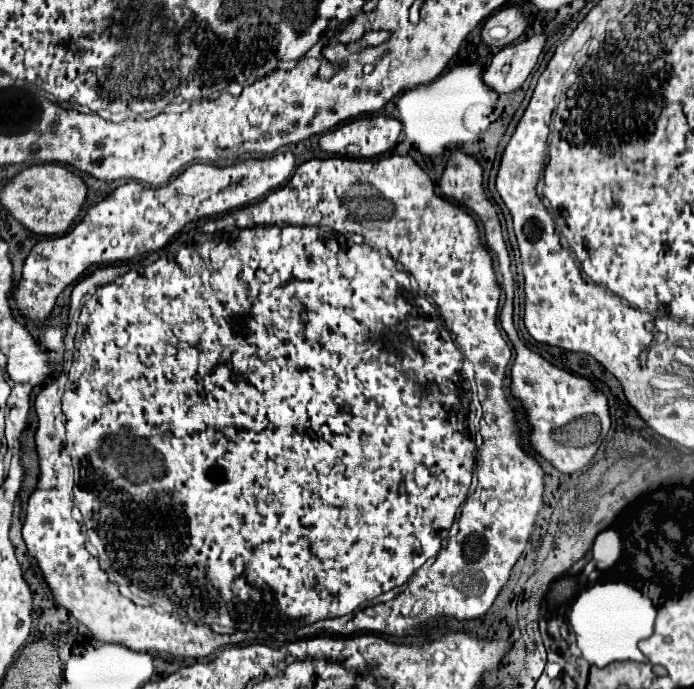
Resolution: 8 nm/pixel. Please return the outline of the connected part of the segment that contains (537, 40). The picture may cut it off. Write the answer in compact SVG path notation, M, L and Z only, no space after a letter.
M536 34L524 42L504 46L498 54L494 54L490 66L484 70L486 84L492 86L498 94L518 90L534 70L546 40L546 34Z

